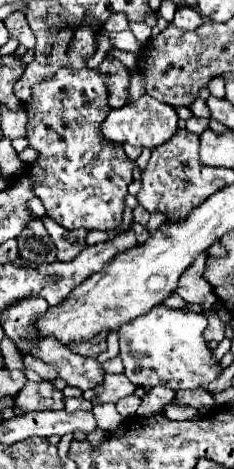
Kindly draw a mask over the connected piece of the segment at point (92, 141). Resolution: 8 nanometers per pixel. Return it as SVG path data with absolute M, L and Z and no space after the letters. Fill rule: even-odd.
M63 67L63 69L59 69L51 79L45 79L45 81L41 81L41 83L37 83L35 87L31 87L31 99L23 105L25 107L25 111L27 111L27 115L29 115L29 121L27 121L27 141L29 141L29 147L33 147L37 153L39 153L39 157L33 161L33 163L29 163L27 165L27 175L29 175L29 181L31 181L31 185L33 185L33 193L43 201L43 207L47 209L47 215L51 217L51 219L55 219L61 227L65 227L65 229L87 229L87 231L91 231L91 229L111 229L111 227L115 227L115 225L119 225L121 223L121 215L123 215L123 209L125 209L125 197L127 197L127 187L129 187L129 183L133 181L133 161L125 155L125 151L123 151L123 147L121 145L117 145L117 143L111 143L109 145L109 139L105 139L103 135L101 135L101 123L105 121L105 117L109 115L109 111L111 111L111 107L109 107L109 101L107 101L107 97L109 97L109 91L107 91L107 85L105 85L105 79L107 79L107 75L105 73L101 73L101 71L97 71L97 69L67 69L67 67Z

